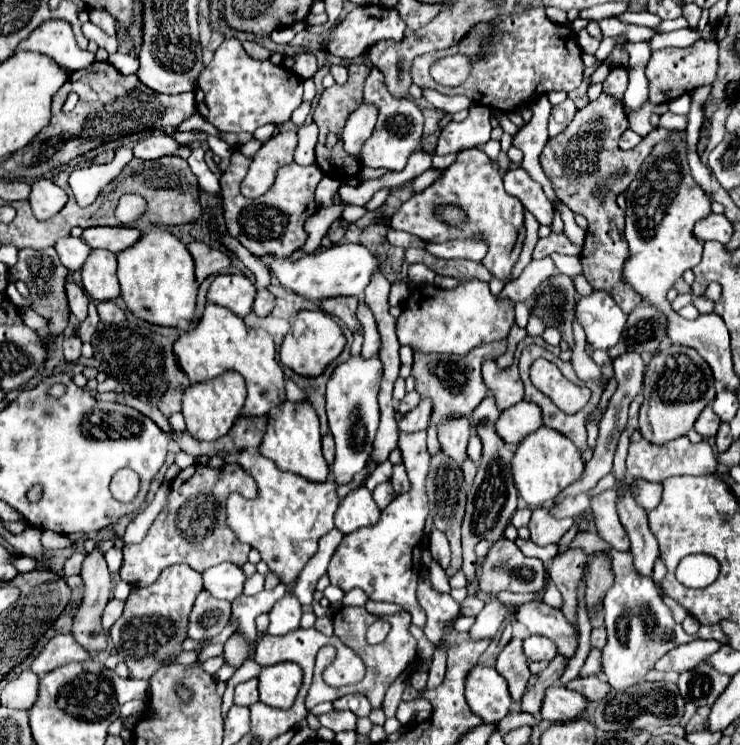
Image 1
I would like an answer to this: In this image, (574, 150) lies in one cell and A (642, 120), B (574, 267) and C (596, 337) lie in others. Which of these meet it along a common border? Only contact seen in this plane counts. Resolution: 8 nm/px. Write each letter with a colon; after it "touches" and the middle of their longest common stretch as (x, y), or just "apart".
A: touches (626, 116)
B: touches (581, 264)
C: touches (613, 298)

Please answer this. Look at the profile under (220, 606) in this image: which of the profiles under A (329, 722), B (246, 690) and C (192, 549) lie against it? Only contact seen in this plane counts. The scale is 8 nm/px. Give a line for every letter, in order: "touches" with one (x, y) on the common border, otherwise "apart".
A: apart
B: apart
C: apart

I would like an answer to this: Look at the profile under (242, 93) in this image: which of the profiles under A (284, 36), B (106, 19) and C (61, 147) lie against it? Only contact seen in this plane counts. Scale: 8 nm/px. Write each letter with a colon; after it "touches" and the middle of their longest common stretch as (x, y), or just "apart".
A: apart
B: apart
C: touches (195, 101)

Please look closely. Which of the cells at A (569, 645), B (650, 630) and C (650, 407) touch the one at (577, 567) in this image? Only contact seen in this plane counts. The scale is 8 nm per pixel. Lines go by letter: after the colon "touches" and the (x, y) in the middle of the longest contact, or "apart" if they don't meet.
A: touches (568, 620)
B: touches (580, 548)
C: apart

